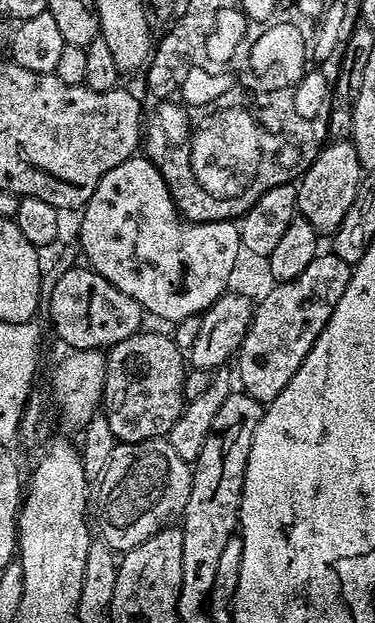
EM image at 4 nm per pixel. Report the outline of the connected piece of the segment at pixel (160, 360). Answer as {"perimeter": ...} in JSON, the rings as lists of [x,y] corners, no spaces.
{"perimeter":[[[142,330],[111,346],[106,351],[106,356],[101,412],[107,418],[116,441],[140,443],[141,440],[166,437],[187,403],[183,395],[184,376],[187,371],[184,351],[176,345],[170,335],[165,336],[159,332]]]}

